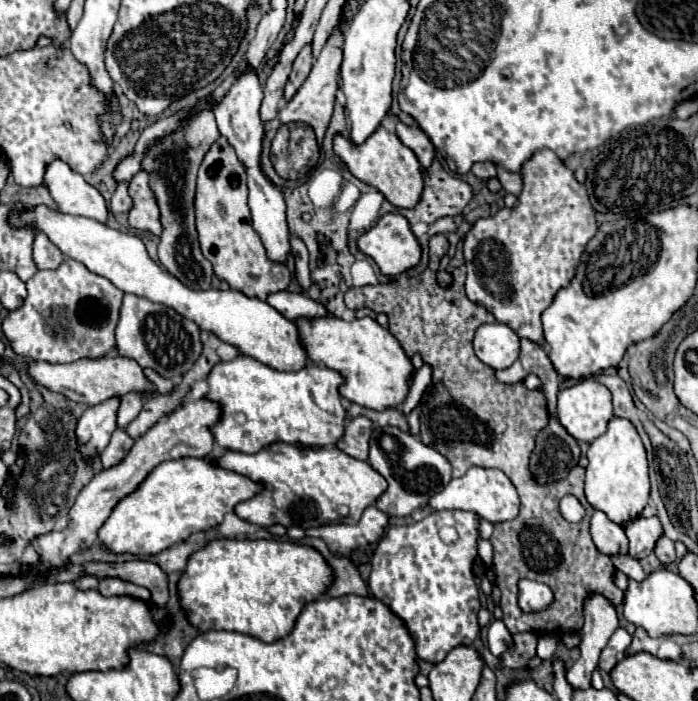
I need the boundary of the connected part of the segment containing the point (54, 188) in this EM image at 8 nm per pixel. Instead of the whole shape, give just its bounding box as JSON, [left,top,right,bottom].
[44,160,108,222]

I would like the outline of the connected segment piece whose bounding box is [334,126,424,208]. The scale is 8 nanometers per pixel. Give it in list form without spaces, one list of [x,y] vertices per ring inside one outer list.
[[[382,126],[360,146],[354,146],[344,136],[334,138],[334,152],[342,158],[342,162],[348,166],[348,170],[362,182],[374,186],[382,192],[382,196],[392,202],[396,208],[414,208],[422,196],[422,168],[418,164],[418,158],[410,148],[406,148],[396,134],[386,132]]]

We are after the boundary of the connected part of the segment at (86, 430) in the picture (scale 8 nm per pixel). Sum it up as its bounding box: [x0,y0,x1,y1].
[76,398,118,460]

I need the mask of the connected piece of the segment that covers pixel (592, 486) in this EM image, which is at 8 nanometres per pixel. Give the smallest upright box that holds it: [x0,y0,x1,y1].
[586,418,650,524]

